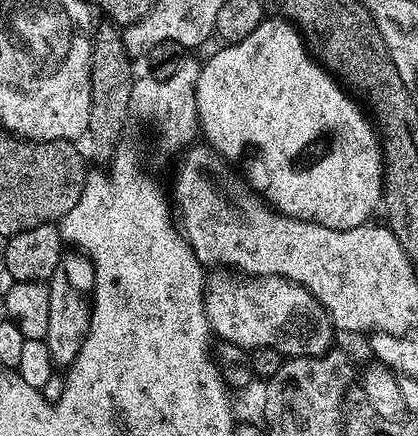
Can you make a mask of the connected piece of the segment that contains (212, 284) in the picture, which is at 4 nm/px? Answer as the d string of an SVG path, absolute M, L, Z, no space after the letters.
M284 277L240 280L244 281L207 278L204 306L213 334L249 351L258 347L274 347L288 357L317 357L328 352L333 344L334 329L327 310L308 289Z

